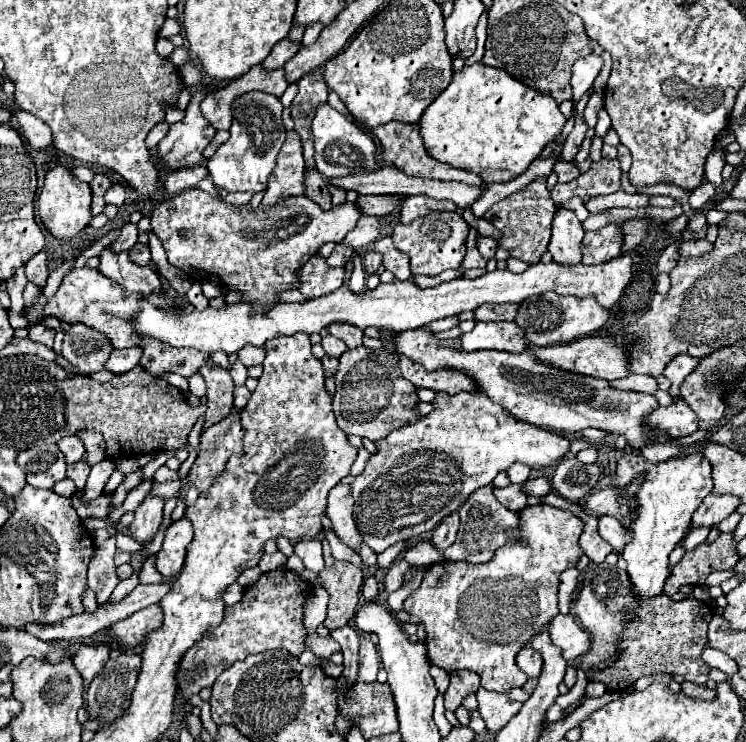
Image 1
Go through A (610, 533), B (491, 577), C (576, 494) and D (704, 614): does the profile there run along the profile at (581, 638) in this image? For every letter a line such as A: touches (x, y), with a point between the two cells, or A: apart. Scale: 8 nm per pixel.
A: apart
B: touches (550, 620)
C: apart
D: touches (586, 631)

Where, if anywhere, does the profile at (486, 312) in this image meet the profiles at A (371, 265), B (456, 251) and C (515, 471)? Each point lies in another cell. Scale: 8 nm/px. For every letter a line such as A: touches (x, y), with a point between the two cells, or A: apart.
A: apart
B: apart
C: apart

